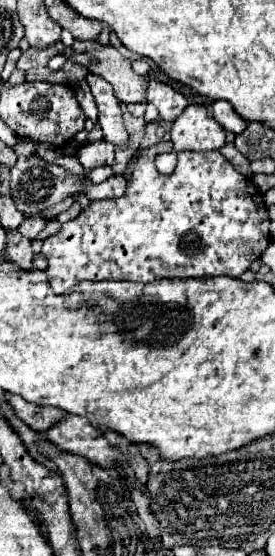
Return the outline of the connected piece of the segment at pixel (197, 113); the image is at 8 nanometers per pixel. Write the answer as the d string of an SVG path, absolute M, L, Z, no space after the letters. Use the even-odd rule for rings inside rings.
M190 105L174 121L172 127L174 151L214 151L226 143L226 131L200 105Z

